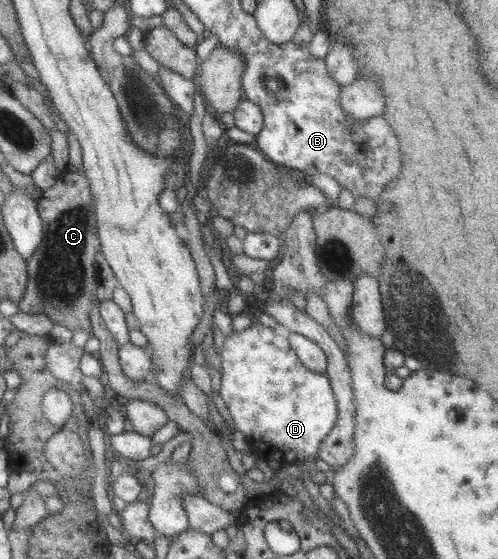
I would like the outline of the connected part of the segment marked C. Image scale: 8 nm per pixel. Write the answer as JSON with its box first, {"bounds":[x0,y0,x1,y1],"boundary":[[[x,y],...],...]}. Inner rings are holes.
{"bounds":[18,169,102,337],"boundary":[[[69,169],[60,174],[55,185],[45,190],[36,201],[43,219],[43,236],[38,249],[27,260],[28,285],[18,302],[19,310],[31,316],[47,314],[53,323],[73,332],[83,329],[93,337],[90,312],[98,300],[96,262],[102,244],[98,235],[94,196],[85,171]]]}

